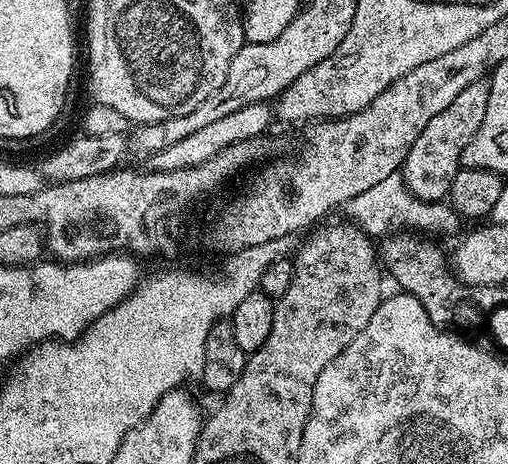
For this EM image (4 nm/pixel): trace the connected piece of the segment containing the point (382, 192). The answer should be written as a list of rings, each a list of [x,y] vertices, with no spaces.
[[[401,171],[390,174],[390,178],[382,178],[370,190],[350,198],[348,203],[343,205],[342,212],[349,216],[349,221],[355,222],[360,231],[373,238],[383,238],[392,231],[404,229],[432,234],[452,234],[459,230],[462,225],[462,218],[451,208],[451,205],[443,201],[426,201],[413,195],[406,187],[403,173]]]

